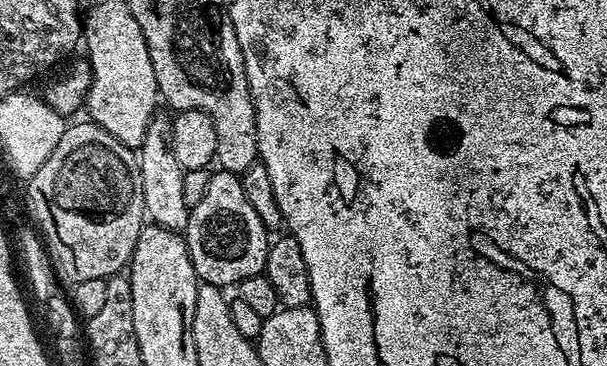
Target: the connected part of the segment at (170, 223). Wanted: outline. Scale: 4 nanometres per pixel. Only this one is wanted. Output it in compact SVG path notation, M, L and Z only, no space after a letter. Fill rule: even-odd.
M157 114L152 117L146 130L146 138L139 146L138 155L142 174L142 202L147 219L160 228L183 233L188 227L190 211L182 194L182 178L185 171L182 166L178 166L178 158L174 158L172 122L167 115L164 117L163 114Z

